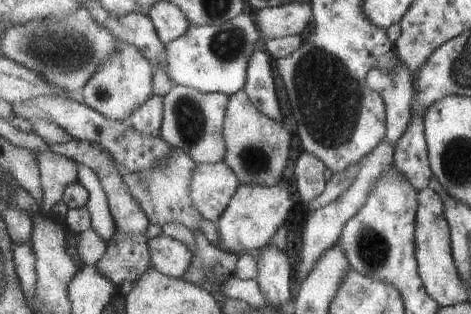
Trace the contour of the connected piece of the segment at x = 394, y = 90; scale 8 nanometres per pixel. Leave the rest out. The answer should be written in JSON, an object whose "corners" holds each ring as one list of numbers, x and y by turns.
{"corners":[[401,62,394,71,377,67,368,74,368,84,384,98,387,110,387,142,397,145,412,121,415,100,412,72]]}

